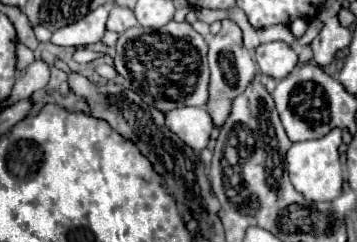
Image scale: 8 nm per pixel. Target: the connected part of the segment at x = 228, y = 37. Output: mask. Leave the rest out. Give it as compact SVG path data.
M223 21L221 31L209 41L209 69L211 69L209 99L203 109L211 115L213 125L221 129L231 113L233 99L239 97L249 87L249 83L255 79L255 73L257 73L249 51L241 43L241 29L233 21Z

